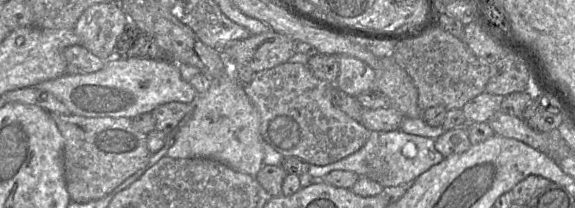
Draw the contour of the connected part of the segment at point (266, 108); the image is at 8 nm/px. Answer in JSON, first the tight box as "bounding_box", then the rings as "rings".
{"bounding_box":[243,62,371,166],"rings":[[[285,62],[256,72],[252,82],[243,88],[259,113],[260,133],[267,144],[283,157],[297,157],[308,164],[324,166],[358,151],[366,143],[371,133],[360,122],[333,105],[331,92],[334,86],[335,84],[316,78],[304,64]]]}

